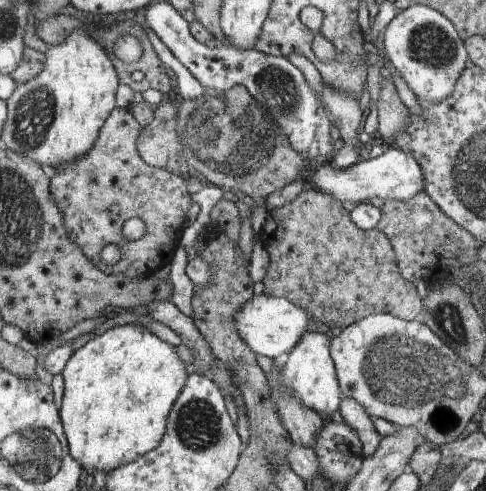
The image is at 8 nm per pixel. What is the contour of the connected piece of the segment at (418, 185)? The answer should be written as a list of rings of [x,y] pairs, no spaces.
[[[388,144],[381,155],[373,159],[363,157],[357,164],[346,169],[337,169],[331,159],[318,159],[311,164],[309,183],[322,193],[334,196],[345,202],[350,200],[358,204],[363,200],[381,198],[381,200],[407,201],[423,189],[423,175],[419,163],[409,152]]]

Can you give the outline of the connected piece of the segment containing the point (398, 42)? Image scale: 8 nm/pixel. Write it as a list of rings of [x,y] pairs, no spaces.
[[[414,4],[397,11],[389,20],[380,34],[379,45],[415,96],[419,100],[436,103],[455,90],[456,81],[463,72],[467,54],[459,37],[449,24],[449,19],[439,11],[427,5]]]

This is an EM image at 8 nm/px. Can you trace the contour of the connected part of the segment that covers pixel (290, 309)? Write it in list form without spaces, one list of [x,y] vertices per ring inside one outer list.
[[[266,292],[247,301],[235,313],[234,321],[240,337],[250,346],[249,350],[273,360],[285,359],[309,329],[329,333],[328,326],[313,321],[303,307],[285,297],[275,297]]]

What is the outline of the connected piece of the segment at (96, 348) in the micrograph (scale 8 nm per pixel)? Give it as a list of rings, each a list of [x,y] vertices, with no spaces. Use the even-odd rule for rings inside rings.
[[[136,324],[111,328],[76,349],[62,372],[64,391],[60,415],[72,457],[87,474],[109,474],[151,453],[163,442],[170,414],[190,377],[185,365],[175,346]]]

